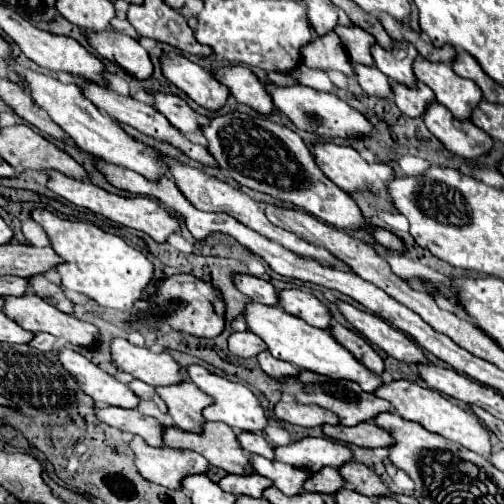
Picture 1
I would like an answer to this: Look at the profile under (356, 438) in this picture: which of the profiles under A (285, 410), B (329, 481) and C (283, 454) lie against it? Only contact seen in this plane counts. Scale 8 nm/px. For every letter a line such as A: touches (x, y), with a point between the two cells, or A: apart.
A: touches (331, 424)
B: apart
C: touches (336, 440)

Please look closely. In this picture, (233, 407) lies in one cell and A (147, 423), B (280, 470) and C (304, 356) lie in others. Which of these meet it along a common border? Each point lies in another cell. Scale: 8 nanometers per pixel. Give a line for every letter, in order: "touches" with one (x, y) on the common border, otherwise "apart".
A: apart
B: apart
C: apart

